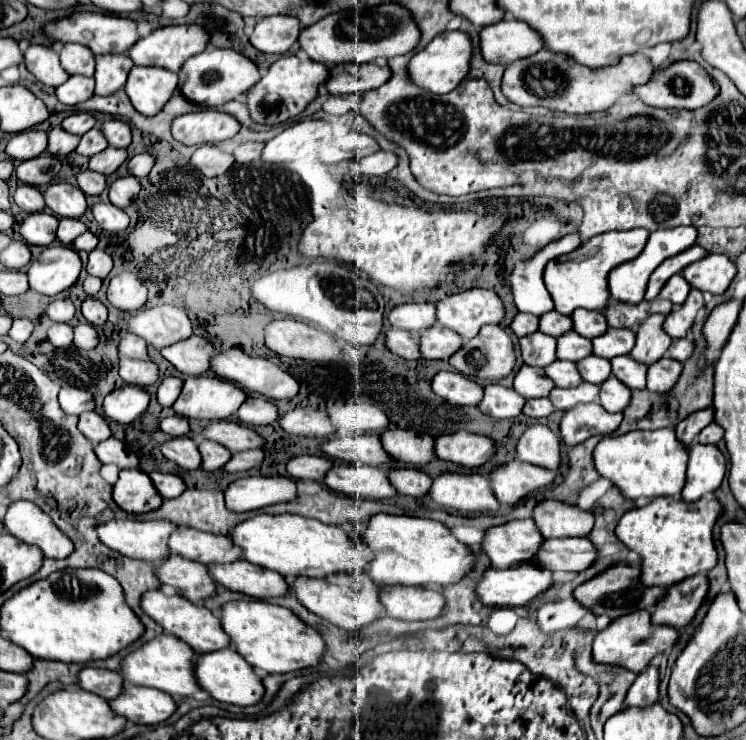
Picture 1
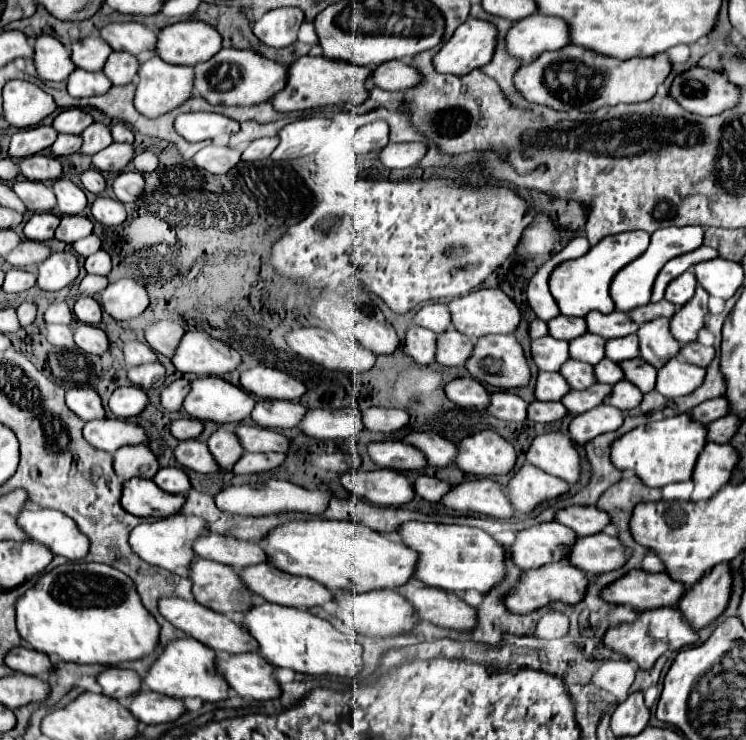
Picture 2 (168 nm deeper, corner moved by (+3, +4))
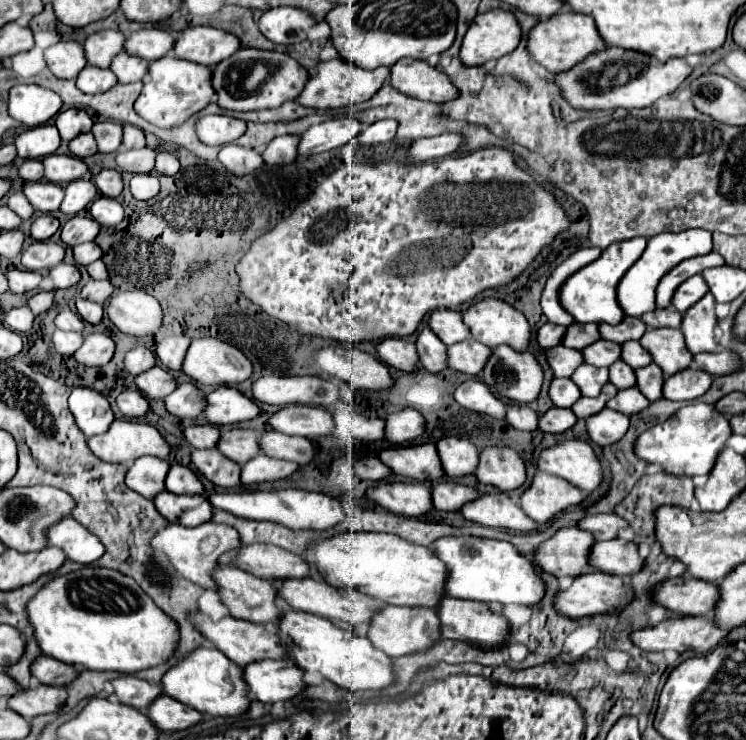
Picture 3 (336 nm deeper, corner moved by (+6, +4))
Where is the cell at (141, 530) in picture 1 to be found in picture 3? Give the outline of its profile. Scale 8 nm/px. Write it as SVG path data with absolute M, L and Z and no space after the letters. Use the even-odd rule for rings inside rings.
M213 521L203 523L199 527L183 527L183 525L171 523L161 533L157 533L157 537L153 537L151 545L155 549L161 549L163 553L167 553L171 557L173 565L181 571L183 577L187 577L189 581L197 583L203 589L213 589L213 591L217 591L217 583L213 579L213 573L219 567L221 553L225 555L233 549L243 547L239 533L233 527L219 525L219 523L213 523Z

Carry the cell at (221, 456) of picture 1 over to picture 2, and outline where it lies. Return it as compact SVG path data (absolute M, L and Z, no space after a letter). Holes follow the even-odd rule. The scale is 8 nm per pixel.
M222 425L220 429L216 429L210 439L206 441L214 461L222 467L222 469L232 469L234 461L240 457L240 453L244 453L244 449L240 447L240 441L236 441L236 435L232 433L230 425Z

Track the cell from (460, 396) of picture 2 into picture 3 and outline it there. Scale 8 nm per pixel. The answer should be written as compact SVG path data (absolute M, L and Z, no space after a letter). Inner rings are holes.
M469 379L461 383L455 391L455 401L475 413L485 413L493 419L505 419L505 405L501 399L497 399L489 387L481 381Z

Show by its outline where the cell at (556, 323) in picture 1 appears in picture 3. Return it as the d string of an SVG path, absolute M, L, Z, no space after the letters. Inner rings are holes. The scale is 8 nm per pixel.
M575 323L573 327L569 327L569 333L565 333L563 345L581 351L581 349L589 347L591 343L595 343L599 339L601 339L601 335L599 335L599 327L597 325L581 325L581 323Z

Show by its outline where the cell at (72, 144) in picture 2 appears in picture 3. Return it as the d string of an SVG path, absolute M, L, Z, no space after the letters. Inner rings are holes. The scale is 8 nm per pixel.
M81 133L77 135L71 143L69 143L69 149L75 157L89 157L89 155L95 155L97 153L97 143L95 143L95 137L93 133Z

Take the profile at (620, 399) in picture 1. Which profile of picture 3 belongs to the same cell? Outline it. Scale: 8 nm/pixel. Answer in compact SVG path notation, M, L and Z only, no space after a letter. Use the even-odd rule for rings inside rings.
M633 387L633 389L619 391L617 397L613 397L613 401L609 401L607 407L609 409L615 409L619 413L625 413L625 415L635 415L635 413L647 409L649 403L651 401L637 387Z

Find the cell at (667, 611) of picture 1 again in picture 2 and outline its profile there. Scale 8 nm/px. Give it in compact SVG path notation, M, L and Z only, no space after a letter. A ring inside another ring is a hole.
M720 563L684 591L684 597L680 597L676 607L694 631L706 627L724 611L730 597L730 585L730 565Z

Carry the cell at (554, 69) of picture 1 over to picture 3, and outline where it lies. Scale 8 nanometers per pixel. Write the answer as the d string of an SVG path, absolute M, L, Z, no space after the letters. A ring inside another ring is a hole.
M609 47L605 53L587 57L581 65L577 65L577 69L555 75L555 79L561 85L563 97L575 109L641 109L653 105L659 97L671 95L691 75L691 71L693 67L685 59L661 63L639 51Z

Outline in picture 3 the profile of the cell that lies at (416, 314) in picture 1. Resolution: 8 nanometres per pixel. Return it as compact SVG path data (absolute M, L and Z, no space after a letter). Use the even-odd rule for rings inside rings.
M437 309L429 317L429 327L445 345L455 345L471 337L469 327L463 323L461 311L451 311L451 309Z

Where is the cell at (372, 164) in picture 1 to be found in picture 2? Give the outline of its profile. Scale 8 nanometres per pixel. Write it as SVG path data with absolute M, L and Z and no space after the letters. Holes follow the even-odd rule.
M388 143L378 159L386 169L408 169L418 163L426 153L424 143Z

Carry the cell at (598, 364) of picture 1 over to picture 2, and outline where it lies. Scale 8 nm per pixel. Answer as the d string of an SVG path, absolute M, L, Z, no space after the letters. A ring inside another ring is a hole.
M606 357L594 365L594 373L596 373L598 383L608 383L608 385L614 385L616 381L620 381L624 377L620 365L614 361L608 361Z

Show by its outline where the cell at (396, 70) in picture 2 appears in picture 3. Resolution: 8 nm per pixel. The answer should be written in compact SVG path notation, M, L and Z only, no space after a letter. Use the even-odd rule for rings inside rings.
M419 59L397 61L397 65L391 67L389 83L395 89L401 89L401 93L409 93L411 97L433 101L439 105L453 101L459 95L457 87L443 71Z

